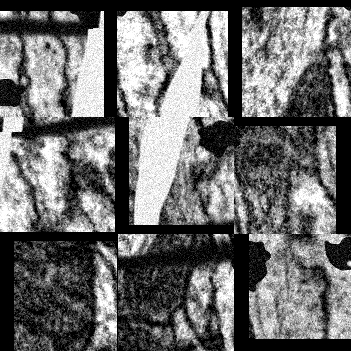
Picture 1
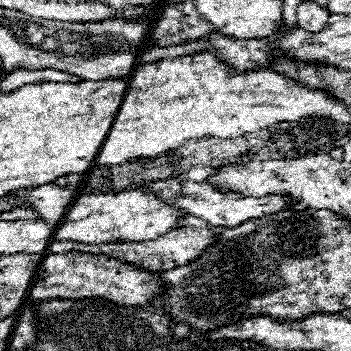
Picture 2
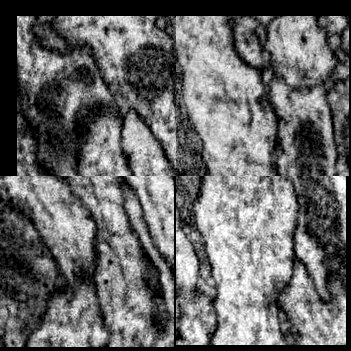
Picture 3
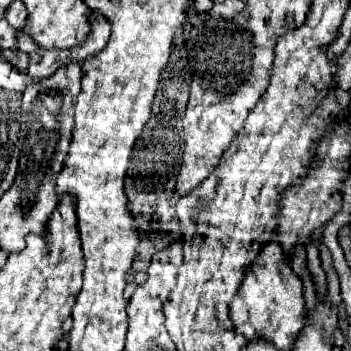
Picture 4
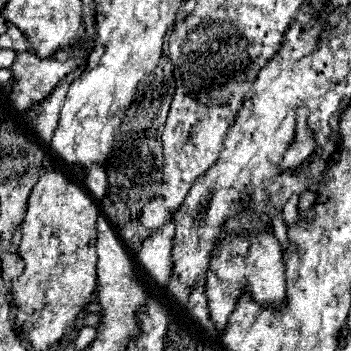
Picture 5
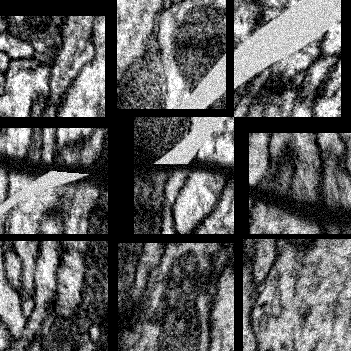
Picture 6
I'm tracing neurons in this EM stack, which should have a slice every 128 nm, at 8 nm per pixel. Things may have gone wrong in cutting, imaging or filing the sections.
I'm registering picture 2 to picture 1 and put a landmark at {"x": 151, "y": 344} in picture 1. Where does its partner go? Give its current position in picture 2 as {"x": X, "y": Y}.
{"x": 133, "y": 311}

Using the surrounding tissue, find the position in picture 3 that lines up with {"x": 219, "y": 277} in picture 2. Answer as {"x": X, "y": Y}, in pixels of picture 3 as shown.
{"x": 74, "y": 170}

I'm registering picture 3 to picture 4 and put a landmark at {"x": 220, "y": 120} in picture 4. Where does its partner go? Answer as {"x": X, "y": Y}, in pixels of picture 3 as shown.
{"x": 147, "y": 135}

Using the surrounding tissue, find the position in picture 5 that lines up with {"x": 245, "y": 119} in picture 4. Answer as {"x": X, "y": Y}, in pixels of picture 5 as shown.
{"x": 234, "y": 128}

